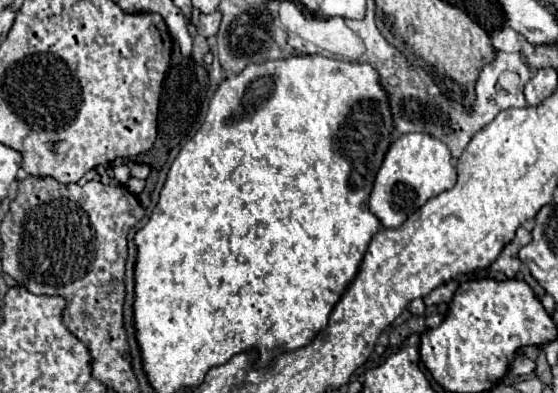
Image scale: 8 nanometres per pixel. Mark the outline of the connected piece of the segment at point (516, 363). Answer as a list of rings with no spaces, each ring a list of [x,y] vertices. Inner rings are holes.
[[[515,355],[511,361],[511,373],[515,375],[529,375],[535,369],[535,361],[523,357],[523,355]]]

